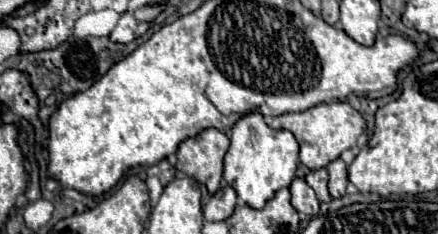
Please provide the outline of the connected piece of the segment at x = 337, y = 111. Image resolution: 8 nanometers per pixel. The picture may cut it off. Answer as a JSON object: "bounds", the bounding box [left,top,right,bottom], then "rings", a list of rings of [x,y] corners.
{"bounds":[271,102,365,170],"rings":[[[331,102],[331,104],[315,106],[301,114],[275,116],[271,122],[271,128],[289,130],[295,136],[295,140],[299,142],[299,160],[307,168],[319,170],[319,168],[325,168],[329,162],[333,162],[335,158],[339,158],[339,154],[343,150],[353,148],[357,144],[357,138],[365,128],[365,120],[347,102]]]}

